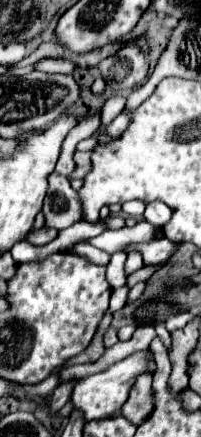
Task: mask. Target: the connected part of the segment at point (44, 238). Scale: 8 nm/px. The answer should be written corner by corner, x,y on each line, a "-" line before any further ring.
45,228
33,230
33,232
31,232
31,244
33,244
33,246
45,246
45,244
49,244
51,240
55,240
57,234
59,234
57,230
45,230

